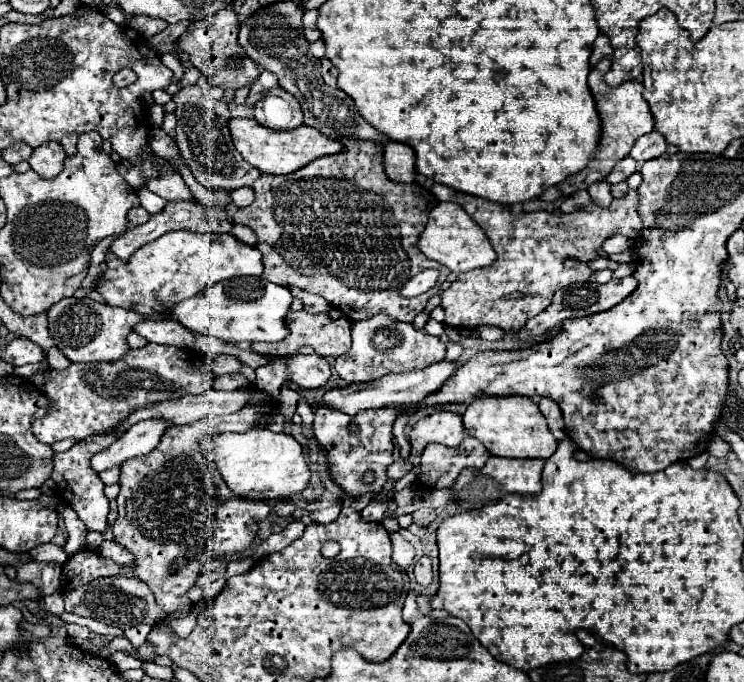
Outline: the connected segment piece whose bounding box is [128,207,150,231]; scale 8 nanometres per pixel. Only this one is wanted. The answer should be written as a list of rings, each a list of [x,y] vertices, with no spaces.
[[[134,207],[130,211],[130,225],[128,225],[128,231],[140,223],[146,223],[146,219],[150,219],[150,213],[144,209],[144,207]]]

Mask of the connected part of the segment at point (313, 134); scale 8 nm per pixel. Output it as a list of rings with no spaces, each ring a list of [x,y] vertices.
[[[236,117],[236,119],[228,121],[228,129],[230,129],[234,145],[236,145],[238,153],[244,157],[244,161],[254,165],[262,173],[286,175],[286,173],[292,173],[292,171],[308,165],[310,161],[314,161],[318,157],[334,155],[334,153],[342,151],[340,141],[334,141],[334,139],[330,139],[330,137],[326,137],[326,135],[318,133],[316,129],[306,127],[306,125],[294,129],[294,131],[274,131],[274,129],[262,127],[254,119]]]

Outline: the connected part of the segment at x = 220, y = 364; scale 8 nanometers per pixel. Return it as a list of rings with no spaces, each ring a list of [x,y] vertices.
[[[218,355],[212,359],[212,369],[218,375],[232,375],[232,373],[240,373],[242,369],[242,361],[238,357],[232,355]]]

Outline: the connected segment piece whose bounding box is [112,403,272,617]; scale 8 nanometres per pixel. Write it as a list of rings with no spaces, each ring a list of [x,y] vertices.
[[[250,403],[234,415],[210,417],[186,427],[170,427],[154,451],[122,463],[120,495],[116,499],[118,519],[112,525],[114,541],[134,553],[136,577],[150,587],[166,615],[184,617],[192,607],[186,593],[196,585],[202,565],[228,553],[248,551],[254,545],[260,523],[270,513],[266,501],[240,499],[226,487],[220,473],[208,465],[200,451],[202,437],[224,431],[244,433],[270,413],[270,403]]]

